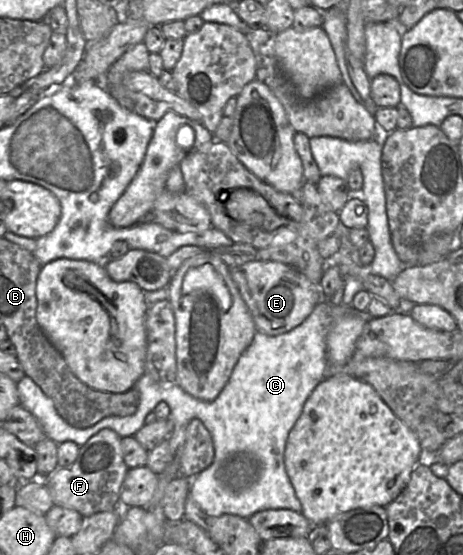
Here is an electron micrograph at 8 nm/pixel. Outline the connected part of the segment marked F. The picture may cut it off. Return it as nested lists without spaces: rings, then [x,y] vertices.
[[[103,429],[80,447],[72,465],[57,467],[48,477],[40,478],[46,483],[54,505],[75,510],[83,517],[120,509],[121,486],[129,470],[123,458],[121,441],[115,431]]]

